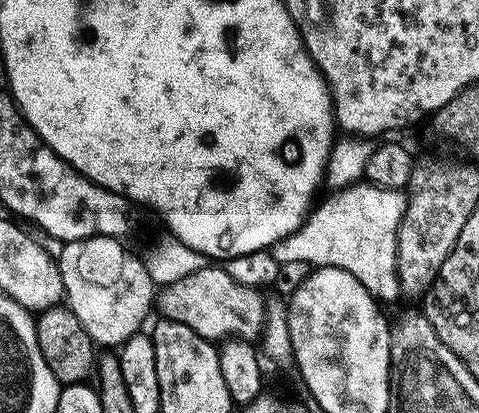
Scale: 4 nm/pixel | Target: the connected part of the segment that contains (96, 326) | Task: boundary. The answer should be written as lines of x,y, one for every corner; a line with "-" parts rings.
90,236
84,240
68,240
57,252
57,263
66,307
81,322
81,326
89,334
89,338
104,349
111,350
122,346
130,336
136,335
143,324
143,319
151,312
151,304
157,300
157,285
151,280
147,266
143,266
137,257
123,245
122,239
114,236

